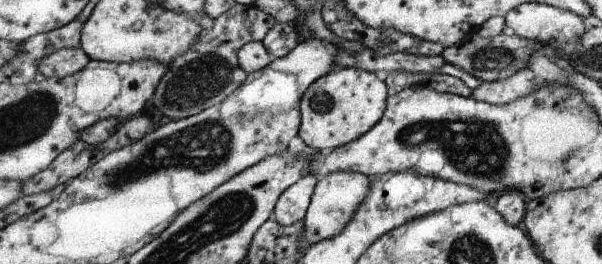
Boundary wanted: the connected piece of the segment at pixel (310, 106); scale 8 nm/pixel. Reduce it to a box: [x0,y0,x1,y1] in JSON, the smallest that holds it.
[299,68,388,152]

